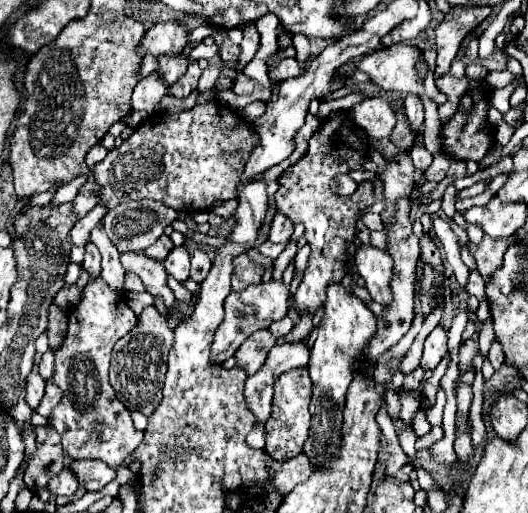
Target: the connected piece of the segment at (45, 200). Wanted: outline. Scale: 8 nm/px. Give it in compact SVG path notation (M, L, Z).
M56 183L54 187L52 187L50 190L41 193L40 195L32 197L29 202L17 213L17 217L23 214L23 212L26 212L31 208L31 206L35 205L47 205L50 203L51 199L53 198L55 192L57 189L61 186L61 183Z

